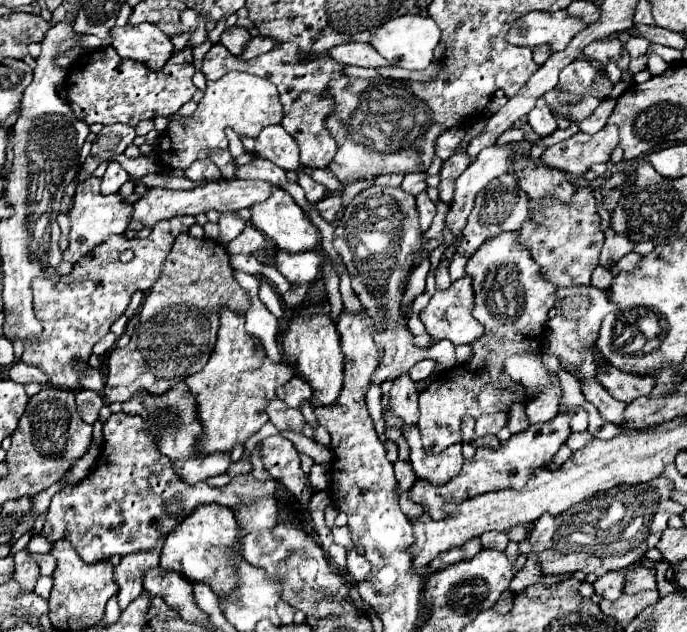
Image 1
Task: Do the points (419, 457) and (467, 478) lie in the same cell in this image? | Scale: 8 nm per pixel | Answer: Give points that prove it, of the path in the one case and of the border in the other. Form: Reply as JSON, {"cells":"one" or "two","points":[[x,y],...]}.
{"cells":"two","points":[[418,479],[423,479],[428,481],[428,483],[436,485],[446,484],[461,471],[465,460]]}

